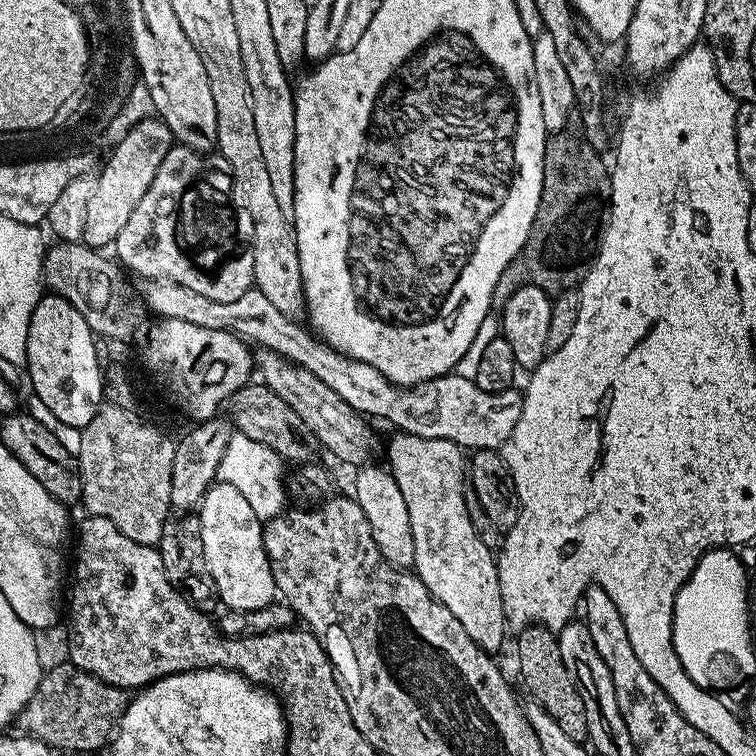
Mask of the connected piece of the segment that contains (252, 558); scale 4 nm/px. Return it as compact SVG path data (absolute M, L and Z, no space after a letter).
M213 483L198 505L202 550L225 609L258 610L277 599L278 589L264 545L264 524L250 510L250 502L229 484Z

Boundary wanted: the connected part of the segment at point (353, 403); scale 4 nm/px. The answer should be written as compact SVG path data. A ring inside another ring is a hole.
M144 280L142 286L143 307L157 312L157 317L190 322L190 326L206 326L206 330L226 330L249 345L276 352L279 356L286 357L290 363L302 366L310 370L310 374L322 378L322 382L326 382L326 386L330 386L330 390L334 390L334 394L338 394L342 402L349 404L361 416L377 416L378 419L393 424L393 429L409 432L411 436L442 438L465 450L500 450L520 419L522 396L519 391L486 393L467 375L449 374L427 380L425 384L411 386L390 382L382 373L374 370L374 366L361 360L349 360L313 335L303 323L300 325L293 317L282 314L282 310L273 306L266 299L266 294L262 294L262 290L255 286L246 290L246 294L241 294L234 302L214 302L214 298L205 298L203 294L176 284L173 280Z

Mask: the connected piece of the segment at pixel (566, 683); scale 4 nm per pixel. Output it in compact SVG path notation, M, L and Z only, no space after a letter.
M529 624L527 628L519 629L518 649L522 658L523 687L528 687L529 697L540 704L562 726L563 732L569 738L584 742L588 740L586 726L586 709L582 707L582 694L578 694L578 686L574 686L574 678L562 662L562 653L558 650L557 633L551 632L542 624Z

